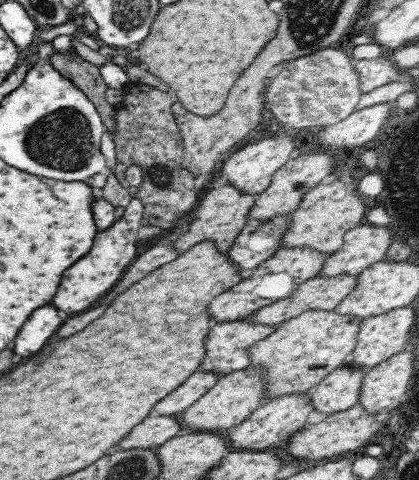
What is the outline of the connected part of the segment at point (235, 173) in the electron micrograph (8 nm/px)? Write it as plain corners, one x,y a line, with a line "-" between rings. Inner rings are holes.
281,132
271,138
260,139
257,143
248,143
224,161
217,178
240,190
240,194
257,195
270,185
270,179
272,179
275,171
290,161
290,155
294,149
294,139
289,134

